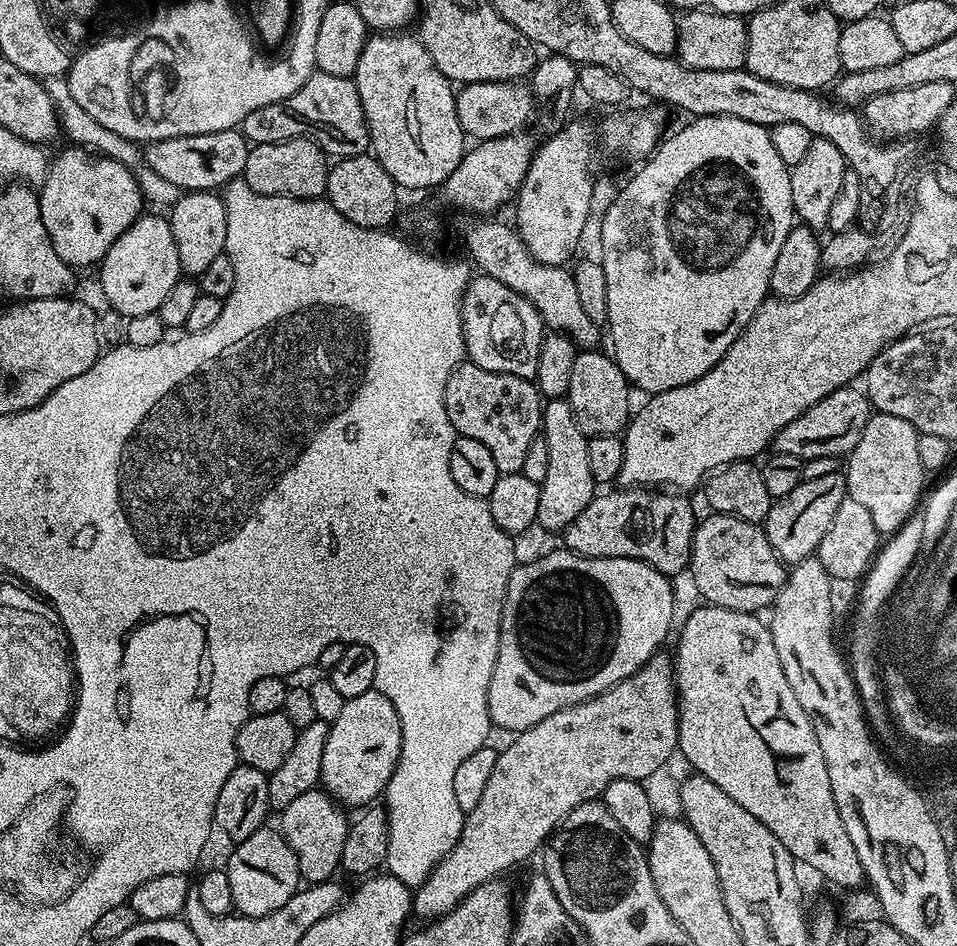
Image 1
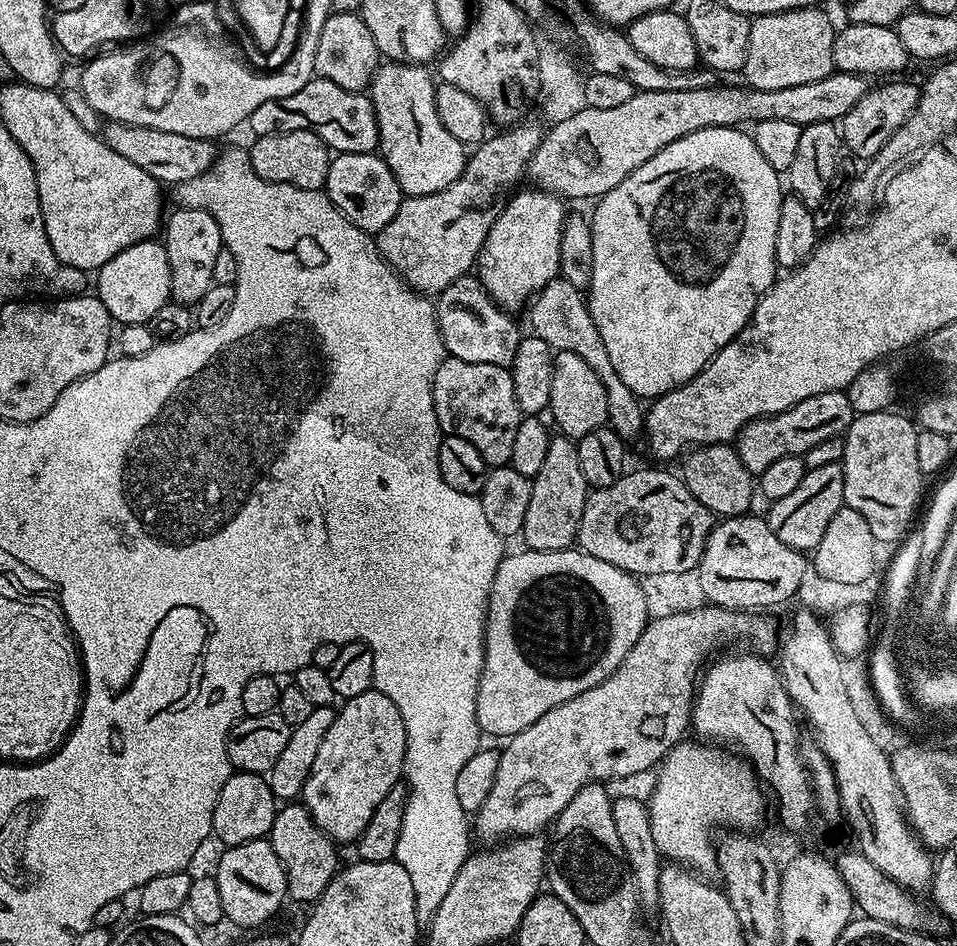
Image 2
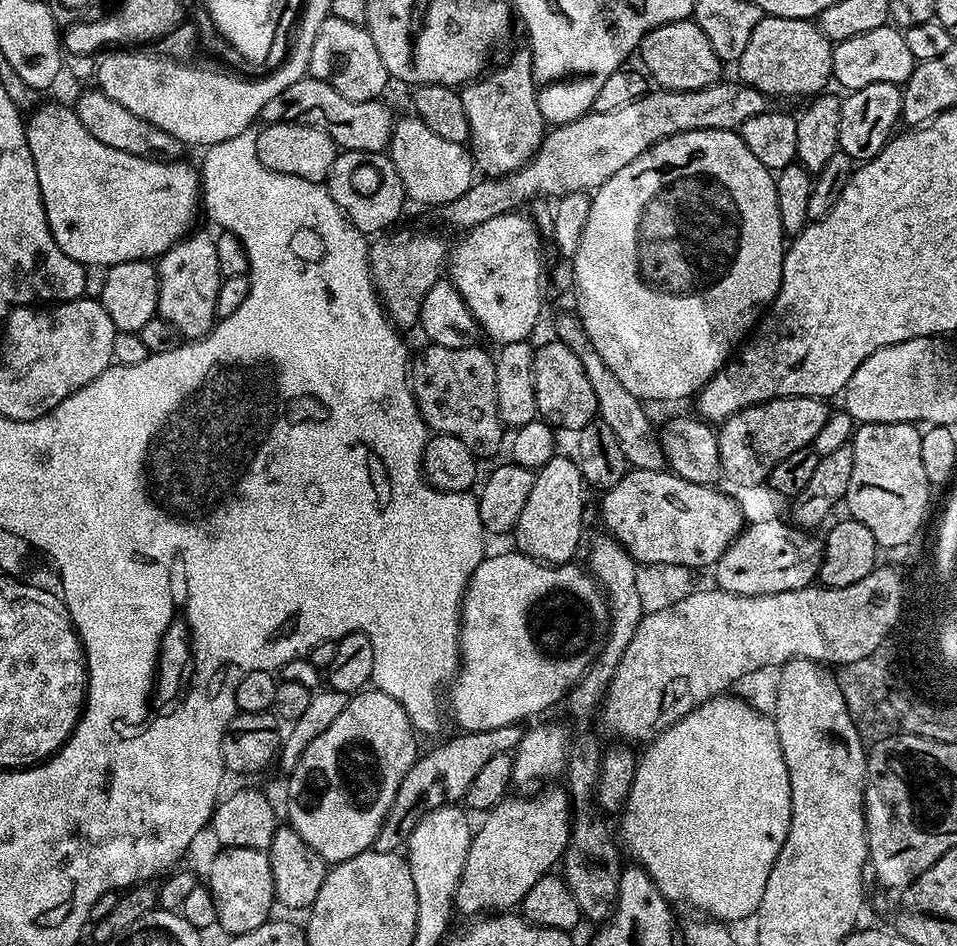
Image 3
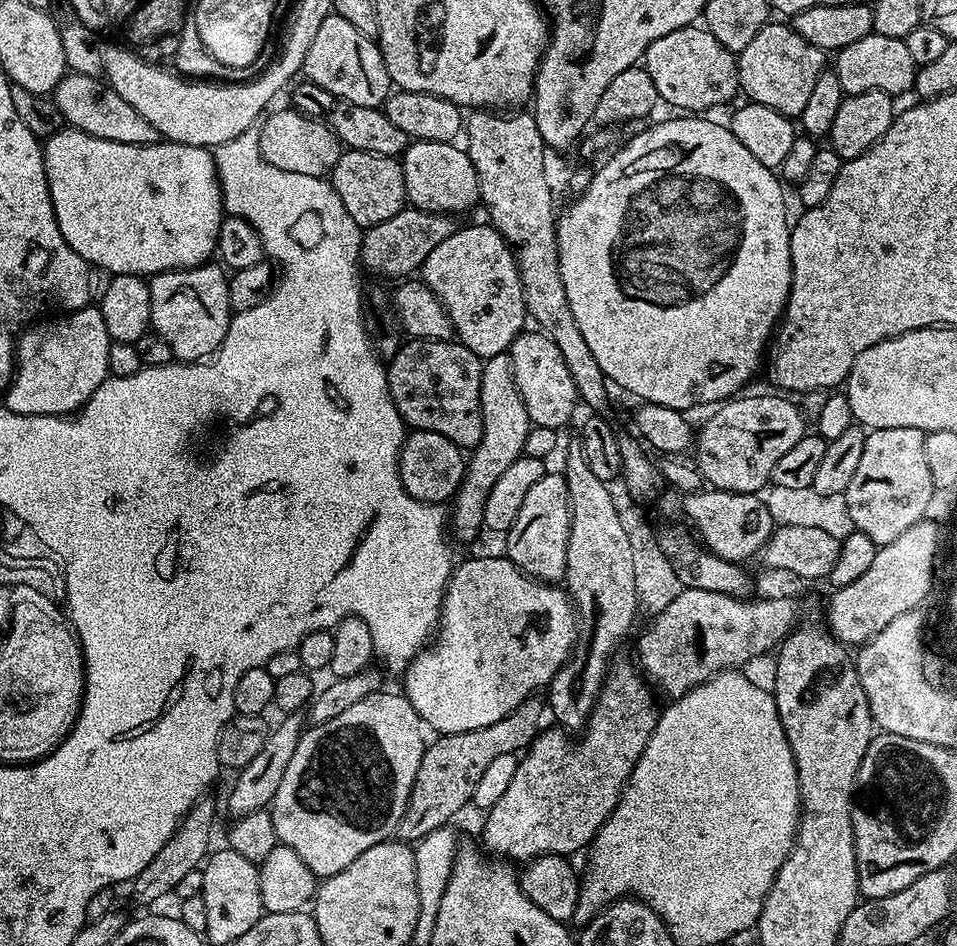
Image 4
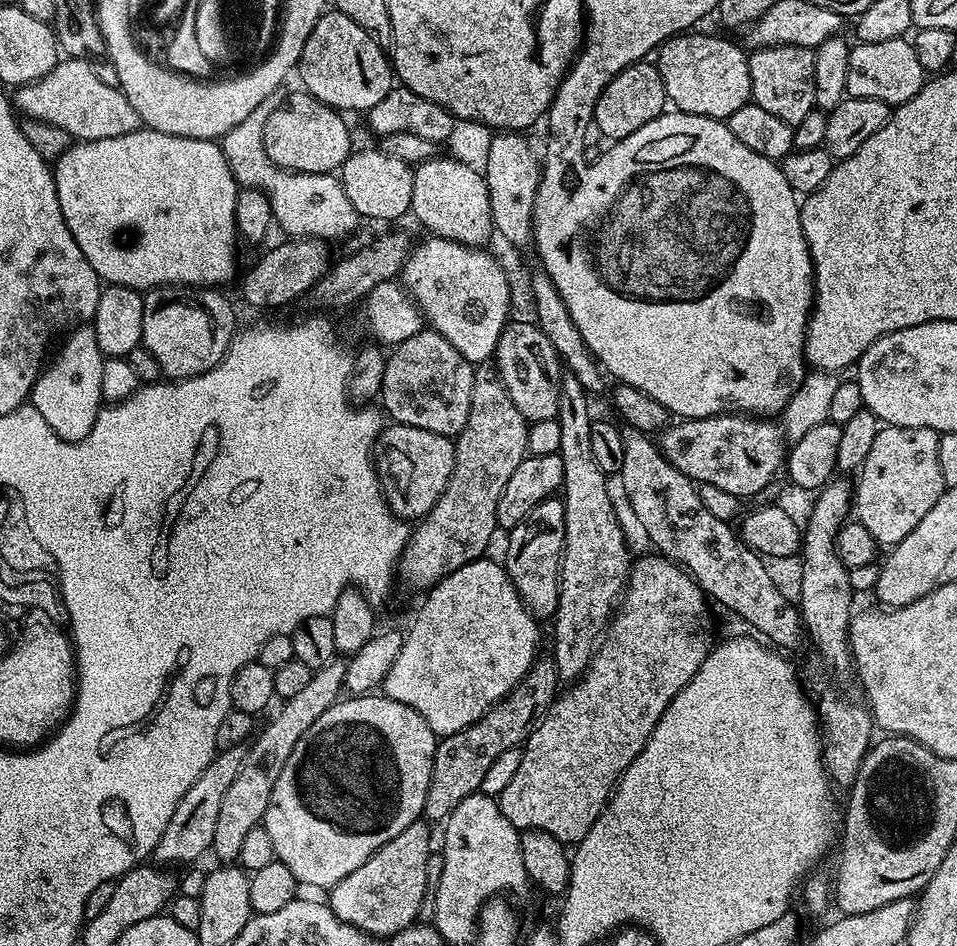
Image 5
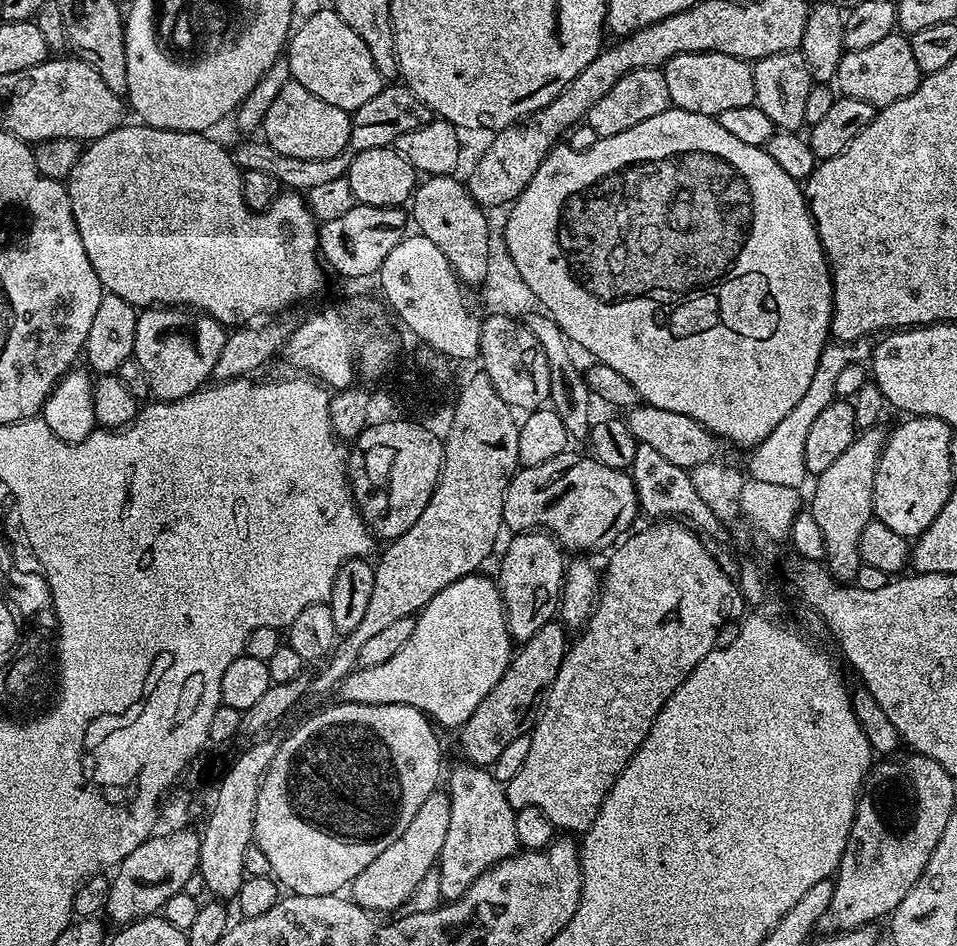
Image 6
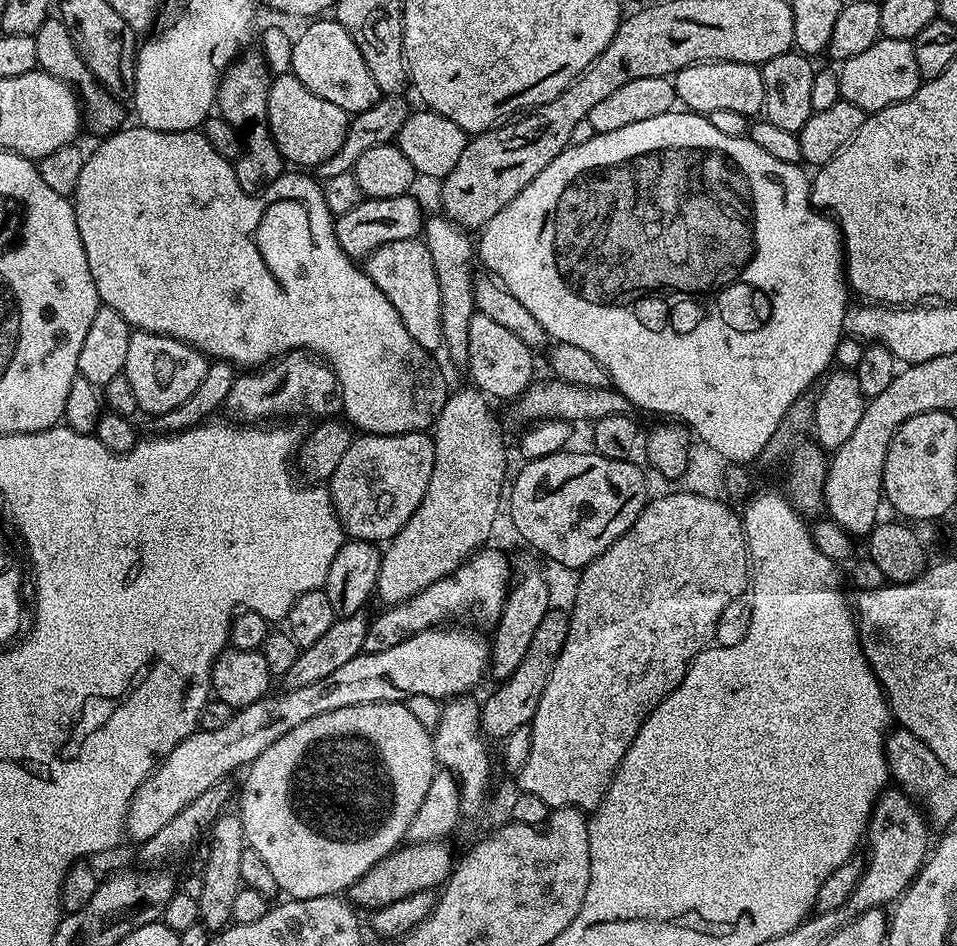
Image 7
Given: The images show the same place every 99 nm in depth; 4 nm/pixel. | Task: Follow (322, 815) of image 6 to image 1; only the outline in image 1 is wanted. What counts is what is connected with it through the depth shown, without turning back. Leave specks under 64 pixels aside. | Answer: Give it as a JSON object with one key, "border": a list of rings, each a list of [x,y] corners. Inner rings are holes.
{"border":[[[373,690],[346,700],[342,714],[328,725],[320,771],[323,791],[345,809],[360,810],[379,801],[394,774],[401,750],[402,726],[398,722],[398,710],[394,710],[390,698]]]}

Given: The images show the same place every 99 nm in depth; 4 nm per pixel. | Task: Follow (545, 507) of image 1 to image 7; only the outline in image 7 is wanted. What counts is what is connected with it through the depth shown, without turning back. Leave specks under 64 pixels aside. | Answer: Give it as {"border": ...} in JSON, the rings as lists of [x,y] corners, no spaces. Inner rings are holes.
{"border":[[[535,555],[532,556],[520,556],[514,560],[514,575],[510,580],[508,597],[504,600],[499,620],[491,629],[493,632],[492,636],[490,635],[490,676],[493,676],[496,682],[503,682],[510,678],[510,674],[514,674],[514,670],[518,670],[518,662],[522,662],[522,657],[530,647],[538,622],[542,622],[542,618],[546,618],[550,611],[548,580],[540,569],[541,561]]]}

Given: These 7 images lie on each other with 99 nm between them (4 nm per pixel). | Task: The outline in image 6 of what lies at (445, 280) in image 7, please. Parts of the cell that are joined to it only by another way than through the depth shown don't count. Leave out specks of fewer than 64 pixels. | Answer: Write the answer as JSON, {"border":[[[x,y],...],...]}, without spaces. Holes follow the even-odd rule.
{"border":[[[455,175],[430,176],[417,187],[410,201],[410,220],[419,235],[430,238],[451,262],[454,274],[465,286],[483,285],[487,262],[487,218],[485,209],[477,204]]]}

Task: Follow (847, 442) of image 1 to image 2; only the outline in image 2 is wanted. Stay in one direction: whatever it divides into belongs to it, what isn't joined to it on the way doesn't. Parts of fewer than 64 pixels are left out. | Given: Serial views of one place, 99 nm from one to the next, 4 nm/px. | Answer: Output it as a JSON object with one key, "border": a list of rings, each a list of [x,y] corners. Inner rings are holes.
{"border":[[[847,391],[818,394],[814,398],[806,398],[806,402],[798,402],[777,416],[751,420],[736,437],[734,447],[742,458],[742,466],[746,466],[748,472],[759,474],[766,470],[766,466],[778,462],[778,458],[803,456],[806,450],[826,442],[832,436],[843,437],[853,415]]]}

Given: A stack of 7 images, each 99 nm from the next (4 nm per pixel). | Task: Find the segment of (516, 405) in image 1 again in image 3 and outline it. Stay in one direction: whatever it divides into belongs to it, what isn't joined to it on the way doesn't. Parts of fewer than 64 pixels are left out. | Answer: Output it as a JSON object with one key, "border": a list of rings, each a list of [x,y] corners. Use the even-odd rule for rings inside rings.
{"border":[[[429,343],[428,348],[420,352],[420,357],[413,359],[410,364],[410,383],[416,399],[418,410],[424,423],[433,433],[441,436],[453,436],[466,446],[477,458],[492,456],[500,447],[505,447],[506,425],[498,414],[498,382],[496,381],[496,361],[493,353],[487,352],[481,346],[470,348],[447,348]]]}

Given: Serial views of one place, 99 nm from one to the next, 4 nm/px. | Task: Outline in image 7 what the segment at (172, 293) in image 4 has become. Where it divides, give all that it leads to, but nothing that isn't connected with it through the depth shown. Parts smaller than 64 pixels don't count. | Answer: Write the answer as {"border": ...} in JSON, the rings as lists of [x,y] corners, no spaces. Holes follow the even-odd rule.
{"border":[[[136,330],[130,338],[130,350],[126,350],[126,366],[122,374],[134,389],[139,411],[154,417],[182,406],[201,385],[209,365],[209,357],[186,342],[175,340],[173,336]]]}

